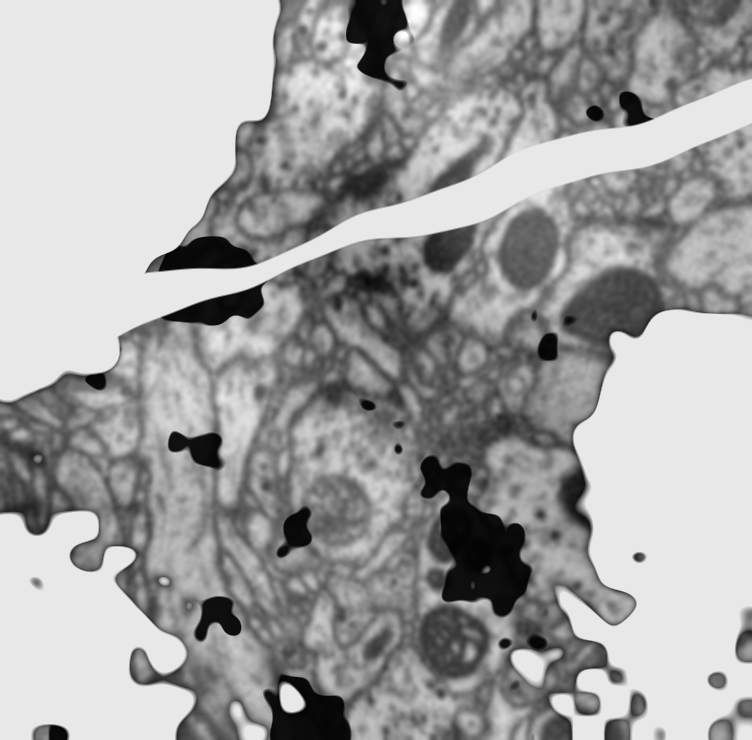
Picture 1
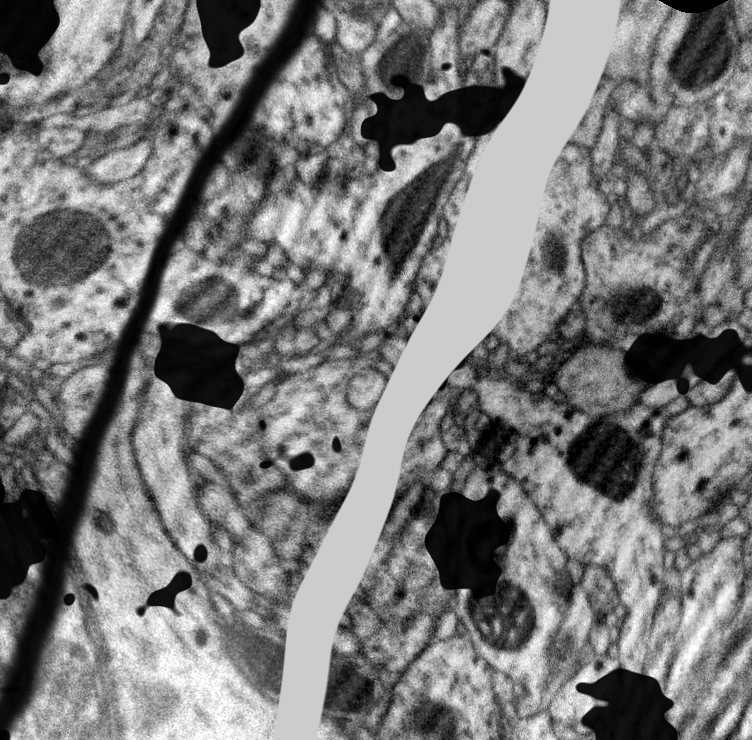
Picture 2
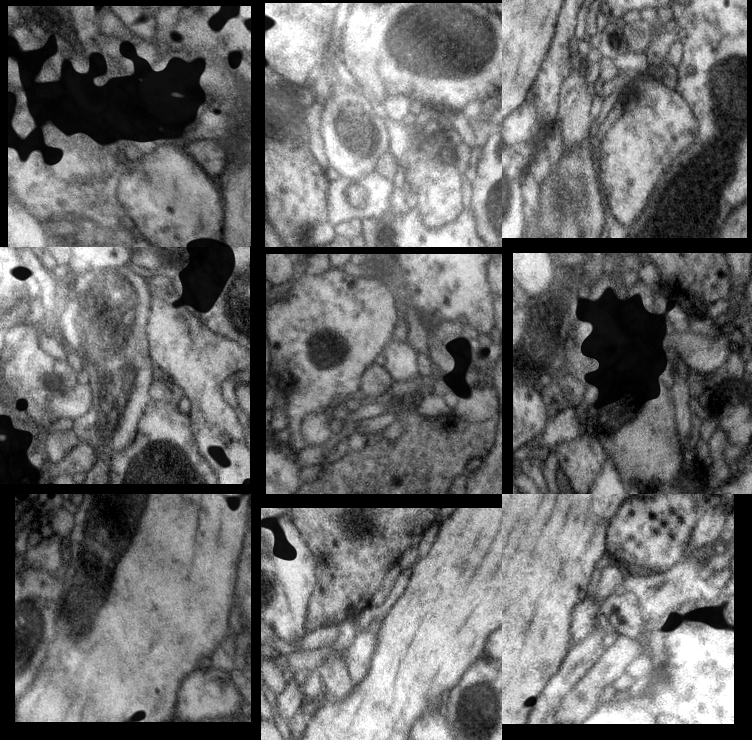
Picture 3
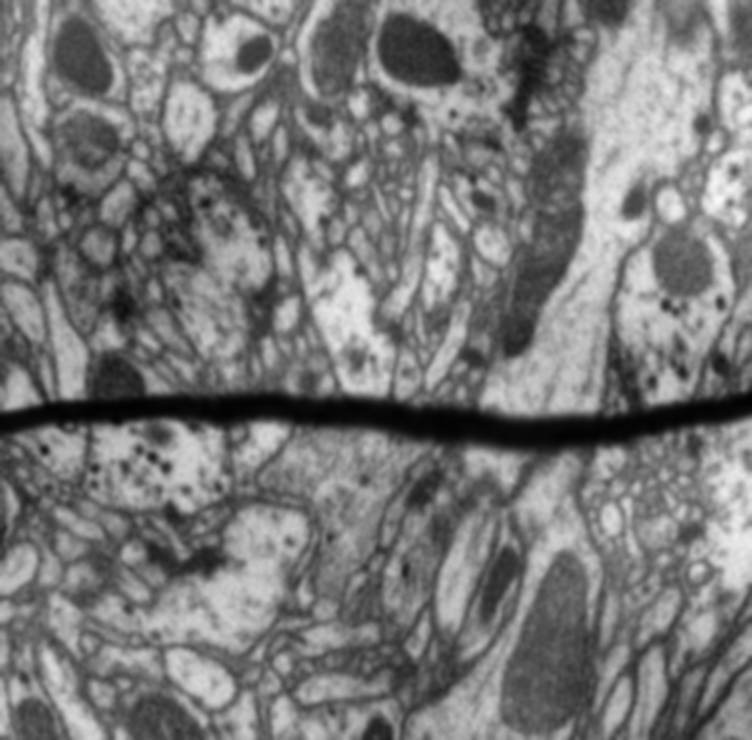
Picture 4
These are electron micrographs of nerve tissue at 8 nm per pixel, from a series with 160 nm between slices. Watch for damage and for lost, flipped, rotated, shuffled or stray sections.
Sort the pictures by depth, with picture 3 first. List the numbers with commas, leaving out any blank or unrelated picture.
3, 4, 2, 1

